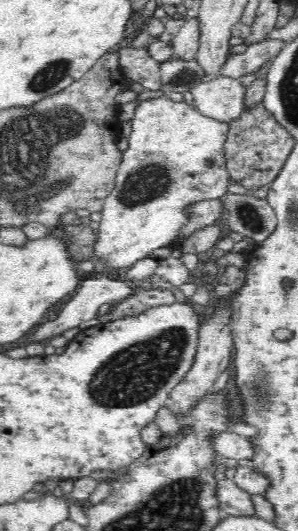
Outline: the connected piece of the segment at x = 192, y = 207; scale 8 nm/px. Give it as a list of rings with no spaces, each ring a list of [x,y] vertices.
[[[201,198],[193,200],[182,207],[186,222],[181,224],[168,245],[171,249],[180,249],[181,245],[199,229],[217,225],[225,214],[222,198]]]

